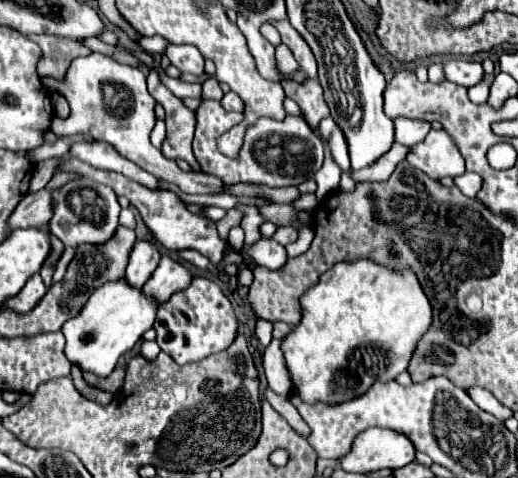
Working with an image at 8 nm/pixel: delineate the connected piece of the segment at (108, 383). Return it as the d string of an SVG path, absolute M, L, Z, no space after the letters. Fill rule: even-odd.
M117 365L111 375L107 377L99 377L91 371L85 371L85 381L103 389L103 391L109 391L109 393L117 393L121 387L123 387L123 381L125 381L125 365Z

